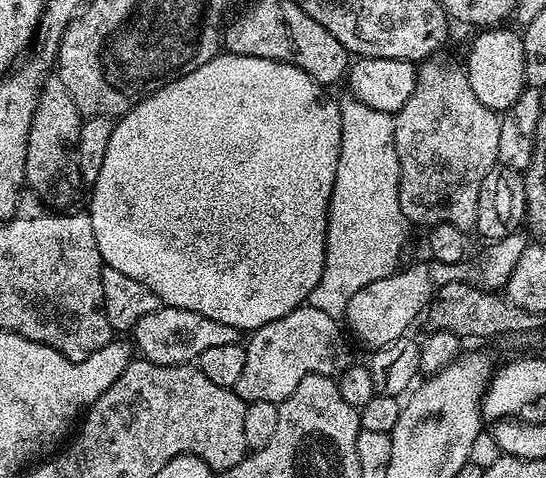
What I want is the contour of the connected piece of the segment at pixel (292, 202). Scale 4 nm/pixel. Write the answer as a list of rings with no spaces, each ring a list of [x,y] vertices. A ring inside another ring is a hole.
[[[222,51],[217,57],[208,59],[204,67],[196,67],[196,71],[188,71],[188,75],[169,81],[144,98],[136,108],[117,118],[112,139],[108,139],[104,167],[100,167],[100,175],[92,186],[91,193],[94,194],[88,206],[103,266],[144,283],[144,287],[148,287],[148,291],[152,291],[162,305],[208,315],[208,319],[216,319],[216,323],[228,323],[228,327],[236,327],[239,331],[259,329],[264,327],[264,323],[272,323],[272,319],[280,319],[280,315],[288,315],[288,311],[307,304],[324,271],[330,196],[336,179],[342,134],[342,112],[338,110],[338,101],[326,93],[329,92],[307,73],[300,71],[300,67]]]

